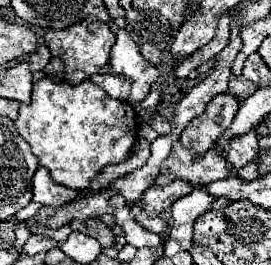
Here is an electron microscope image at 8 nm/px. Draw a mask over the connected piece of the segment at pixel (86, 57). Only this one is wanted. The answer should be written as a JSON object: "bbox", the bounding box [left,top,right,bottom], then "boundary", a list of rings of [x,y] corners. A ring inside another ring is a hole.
{"bbox":[45,16,115,84],"boundary":[[[87,16],[85,20],[65,28],[65,30],[47,30],[45,44],[51,50],[51,56],[63,60],[65,80],[71,84],[79,84],[79,82],[91,78],[93,74],[101,72],[103,66],[109,64],[109,54],[111,54],[111,48],[115,44],[115,34],[99,18]]]}

